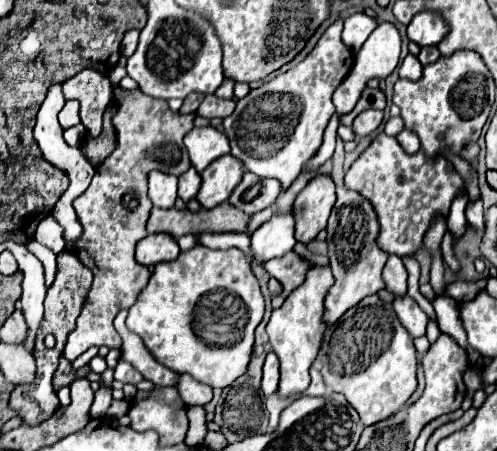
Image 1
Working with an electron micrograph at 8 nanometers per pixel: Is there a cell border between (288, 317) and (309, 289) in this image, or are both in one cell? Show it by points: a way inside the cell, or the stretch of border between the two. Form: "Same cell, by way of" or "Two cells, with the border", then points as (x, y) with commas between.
Same cell, by way of (296, 302)

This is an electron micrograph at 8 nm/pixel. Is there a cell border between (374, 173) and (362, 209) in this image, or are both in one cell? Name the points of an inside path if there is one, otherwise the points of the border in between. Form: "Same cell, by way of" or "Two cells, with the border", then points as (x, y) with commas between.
Two cells, with the border (345, 187), (361, 194), (361, 197), (368, 199), (373, 204), (373, 209), (376, 210), (380, 221), (377, 245), (389, 255)

